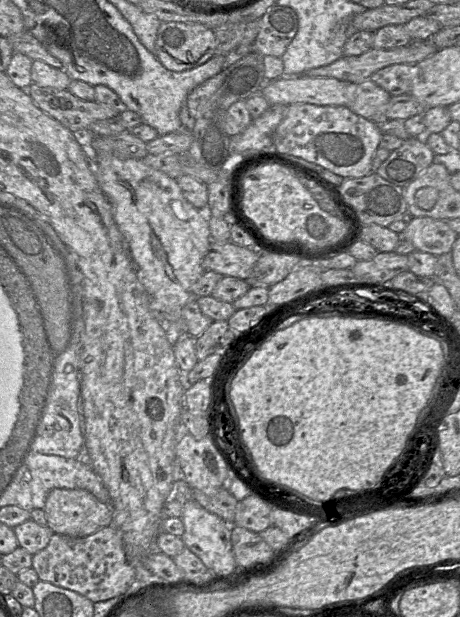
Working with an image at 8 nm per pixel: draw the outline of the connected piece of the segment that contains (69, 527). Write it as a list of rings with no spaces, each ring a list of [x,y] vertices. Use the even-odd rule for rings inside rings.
[[[53,489],[46,498],[44,511],[48,527],[58,535],[83,538],[112,526],[111,498],[110,505],[105,504],[86,490]]]

